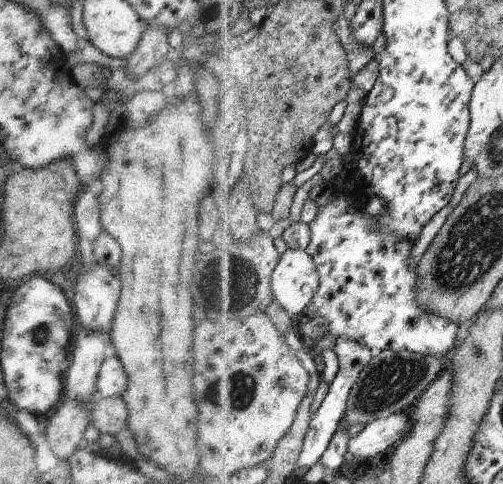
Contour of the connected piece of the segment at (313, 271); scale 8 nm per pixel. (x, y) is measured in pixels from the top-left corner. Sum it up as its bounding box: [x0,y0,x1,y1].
[273,248,320,316]

